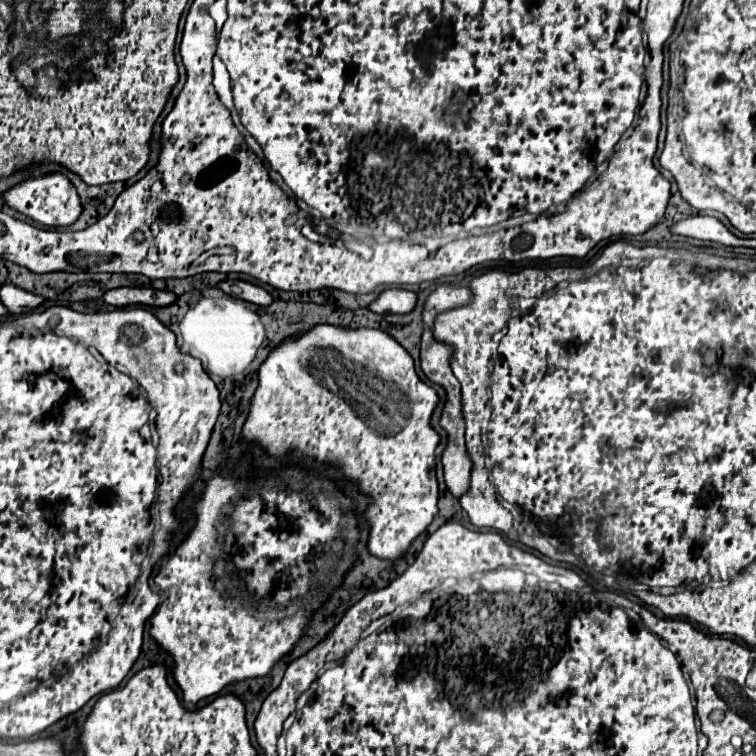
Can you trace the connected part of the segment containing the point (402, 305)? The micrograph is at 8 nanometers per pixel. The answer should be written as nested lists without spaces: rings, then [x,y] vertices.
[[[392,288],[392,290],[384,290],[378,300],[374,304],[370,304],[372,312],[378,314],[408,314],[414,310],[418,302],[418,296],[410,290],[402,290],[402,288]]]

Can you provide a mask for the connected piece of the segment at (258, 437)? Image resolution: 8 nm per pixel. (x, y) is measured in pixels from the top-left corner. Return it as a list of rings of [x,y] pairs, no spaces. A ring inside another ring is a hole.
[[[316,324],[300,336],[284,338],[260,366],[258,388],[250,400],[242,438],[260,444],[262,450],[274,458],[296,462],[304,456],[312,456],[334,462],[340,472],[356,482],[360,492],[370,498],[370,506],[364,510],[364,520],[370,528],[366,544],[370,554],[386,562],[396,562],[410,552],[412,542],[438,514],[440,492],[434,464],[440,434],[432,428],[432,414],[438,402],[438,392],[418,378],[408,350],[404,350],[388,332],[376,328]],[[344,402],[356,416],[344,416]]]

